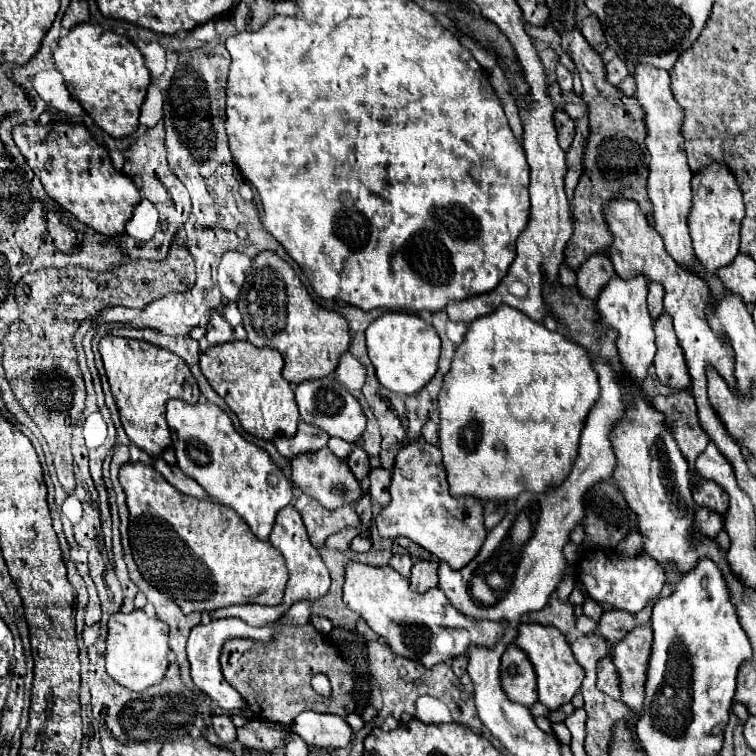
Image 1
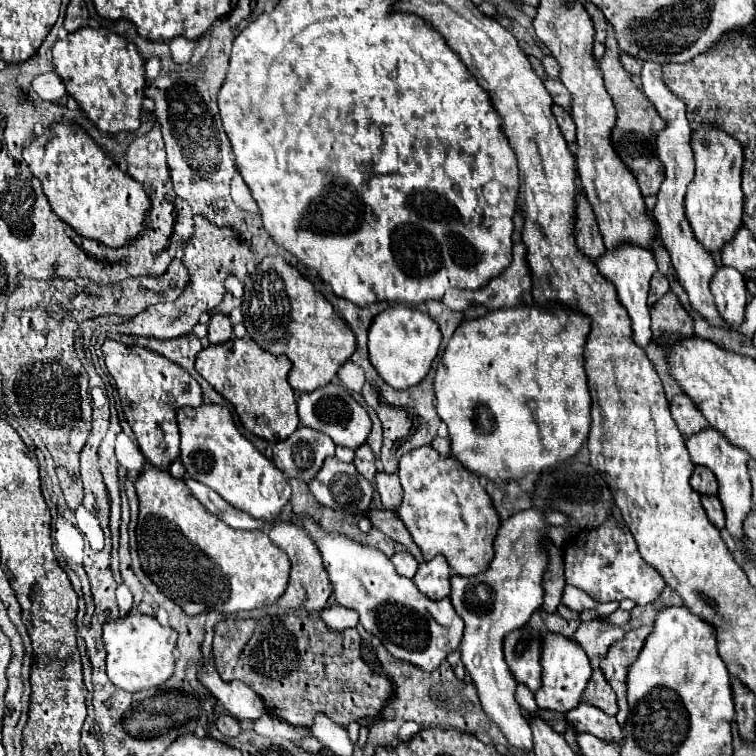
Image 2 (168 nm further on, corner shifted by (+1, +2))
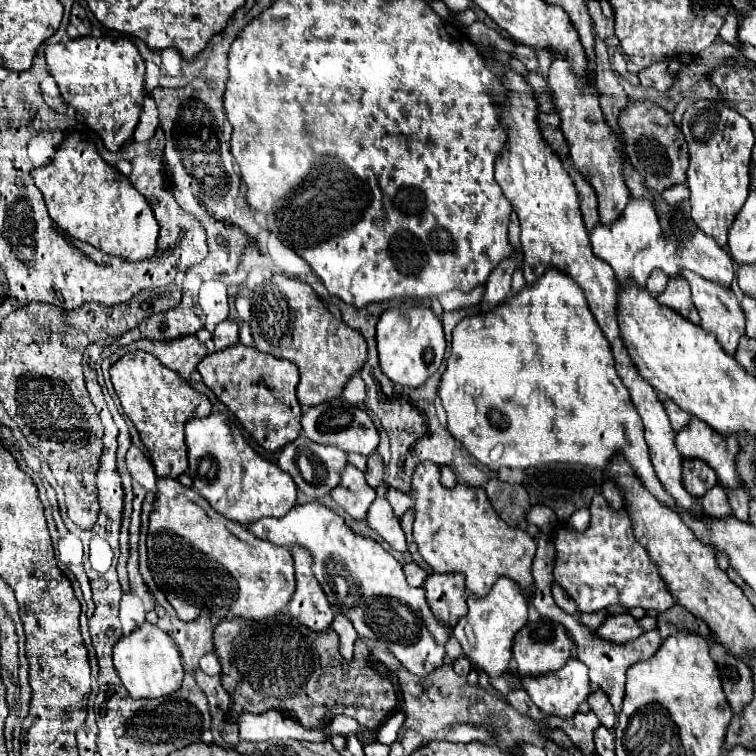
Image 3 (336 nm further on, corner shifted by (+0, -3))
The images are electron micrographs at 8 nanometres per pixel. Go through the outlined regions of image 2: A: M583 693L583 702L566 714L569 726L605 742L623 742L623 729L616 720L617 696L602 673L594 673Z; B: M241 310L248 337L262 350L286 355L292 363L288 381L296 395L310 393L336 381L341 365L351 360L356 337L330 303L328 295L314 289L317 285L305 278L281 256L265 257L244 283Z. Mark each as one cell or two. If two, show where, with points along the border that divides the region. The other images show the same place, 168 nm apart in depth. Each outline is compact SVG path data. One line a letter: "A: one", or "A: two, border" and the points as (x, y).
A: two, border (583, 702), (585, 701), (597, 706), (604, 713), (615, 716)
B: one

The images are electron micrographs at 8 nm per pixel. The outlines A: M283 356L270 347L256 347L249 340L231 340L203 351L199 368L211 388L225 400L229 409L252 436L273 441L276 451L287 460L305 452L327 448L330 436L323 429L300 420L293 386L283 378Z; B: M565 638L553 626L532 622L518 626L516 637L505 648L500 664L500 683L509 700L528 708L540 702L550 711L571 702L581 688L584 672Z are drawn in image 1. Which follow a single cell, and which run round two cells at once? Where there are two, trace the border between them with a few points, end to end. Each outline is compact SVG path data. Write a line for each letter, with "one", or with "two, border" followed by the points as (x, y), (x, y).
A: two, border (299, 419), (296, 430), (291, 436), (277, 436), (272, 440)
B: two, border (510, 644), (518, 646), (532, 665), (538, 701)

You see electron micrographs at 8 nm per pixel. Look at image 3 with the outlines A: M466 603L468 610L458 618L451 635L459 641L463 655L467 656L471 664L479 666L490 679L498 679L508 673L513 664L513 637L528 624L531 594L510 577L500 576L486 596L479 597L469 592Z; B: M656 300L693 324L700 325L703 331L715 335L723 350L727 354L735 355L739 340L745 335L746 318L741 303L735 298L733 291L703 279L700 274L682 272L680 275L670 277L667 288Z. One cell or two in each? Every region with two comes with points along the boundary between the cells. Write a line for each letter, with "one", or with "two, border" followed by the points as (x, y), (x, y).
A: one
B: two, border (679, 275), (688, 284), (691, 301), (698, 313), (700, 324)

